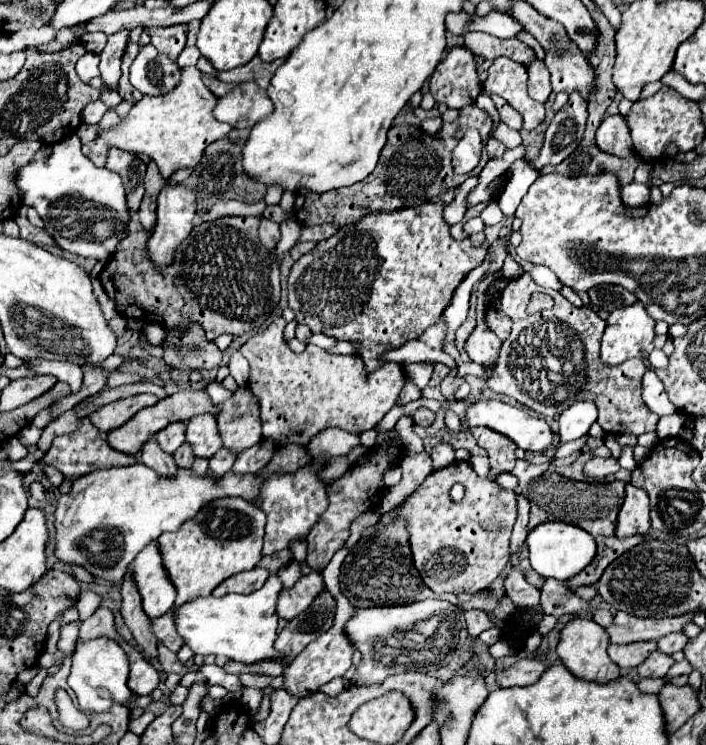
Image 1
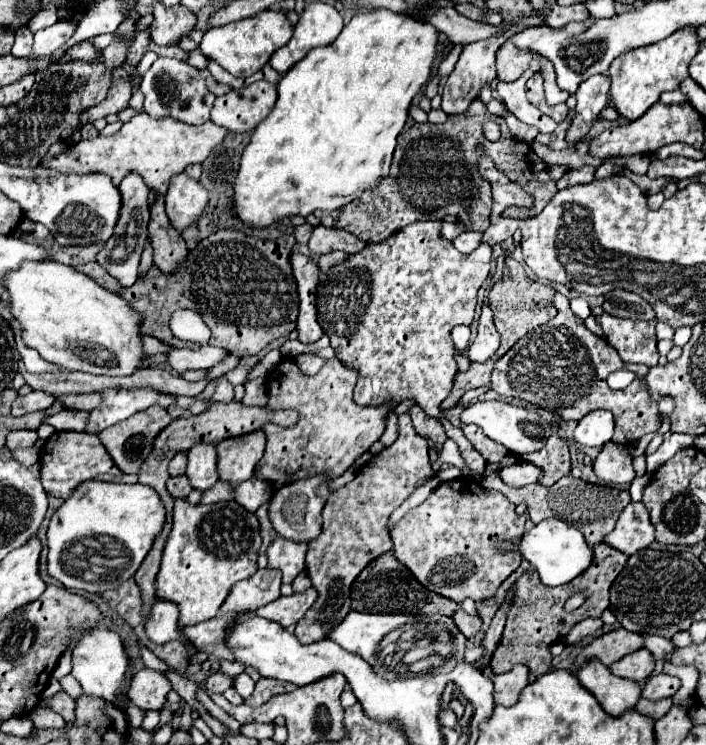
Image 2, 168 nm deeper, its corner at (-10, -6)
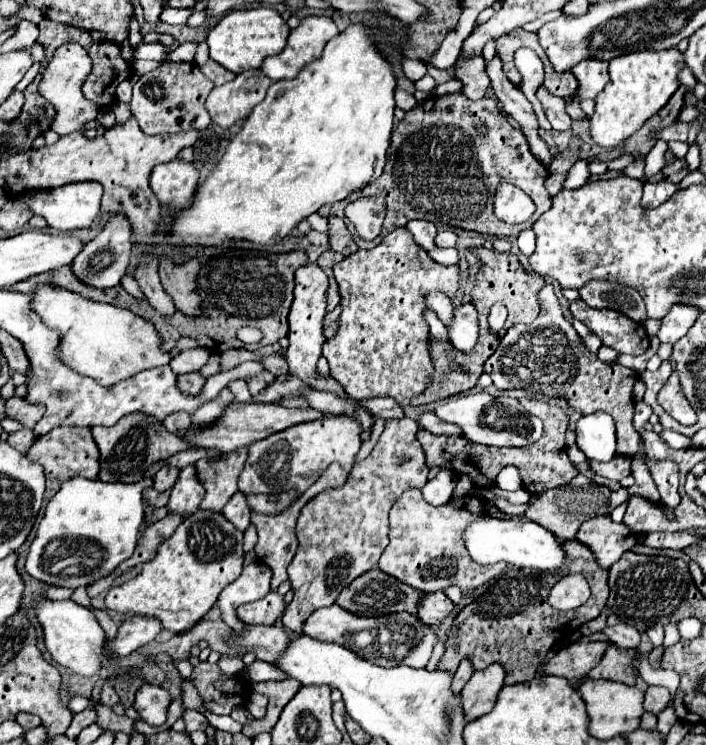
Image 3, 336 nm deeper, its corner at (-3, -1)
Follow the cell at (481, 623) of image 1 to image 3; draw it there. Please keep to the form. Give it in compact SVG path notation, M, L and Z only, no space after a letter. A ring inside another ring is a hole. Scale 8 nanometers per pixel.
M431 592L431 594L423 594L419 606L417 606L417 618L425 624L437 624L443 618L447 618L453 610L453 602L441 592Z

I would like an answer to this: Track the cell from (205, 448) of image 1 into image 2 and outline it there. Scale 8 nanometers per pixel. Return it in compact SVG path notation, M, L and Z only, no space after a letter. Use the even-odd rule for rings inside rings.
M196 443L188 451L188 469L186 475L190 477L192 487L206 491L218 481L218 455L216 455L216 445L212 443Z

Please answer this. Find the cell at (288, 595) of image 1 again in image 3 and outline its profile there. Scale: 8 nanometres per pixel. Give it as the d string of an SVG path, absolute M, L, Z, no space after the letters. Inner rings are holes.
M269 592L265 598L261 598L257 602L249 602L249 604L239 606L237 618L249 626L257 626L257 624L271 626L277 618L283 616L283 610L285 610L283 596L279 596L277 592Z

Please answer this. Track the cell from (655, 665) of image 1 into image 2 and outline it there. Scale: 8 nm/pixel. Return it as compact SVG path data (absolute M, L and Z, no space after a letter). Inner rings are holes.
M658 673L652 675L642 691L642 697L646 699L662 699L662 697L672 697L676 693L676 689L680 687L680 679L670 677L666 673Z

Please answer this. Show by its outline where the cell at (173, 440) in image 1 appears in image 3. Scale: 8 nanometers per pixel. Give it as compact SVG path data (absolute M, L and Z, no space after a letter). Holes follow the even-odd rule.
M163 466L157 474L155 474L155 480L153 480L153 488L157 492L165 492L165 490L171 490L173 484L177 482L179 478L179 470L175 466Z

